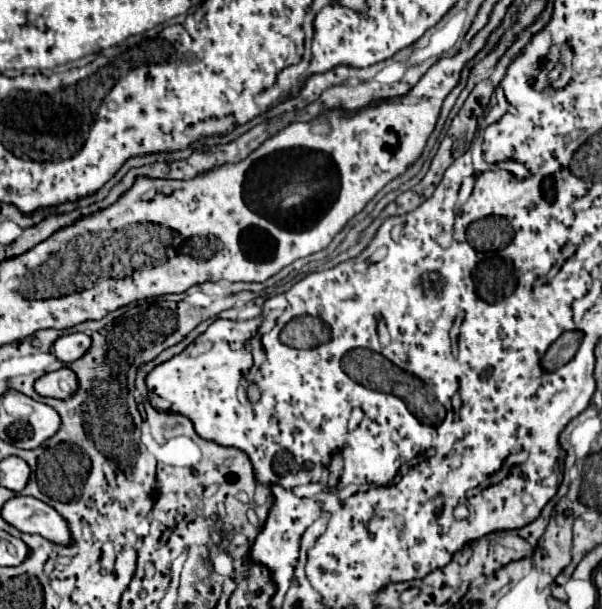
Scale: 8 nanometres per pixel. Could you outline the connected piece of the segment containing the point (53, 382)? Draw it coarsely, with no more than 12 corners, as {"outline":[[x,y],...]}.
{"outline":[[64,367],[42,375],[34,389],[42,397],[68,399],[78,389]]}

